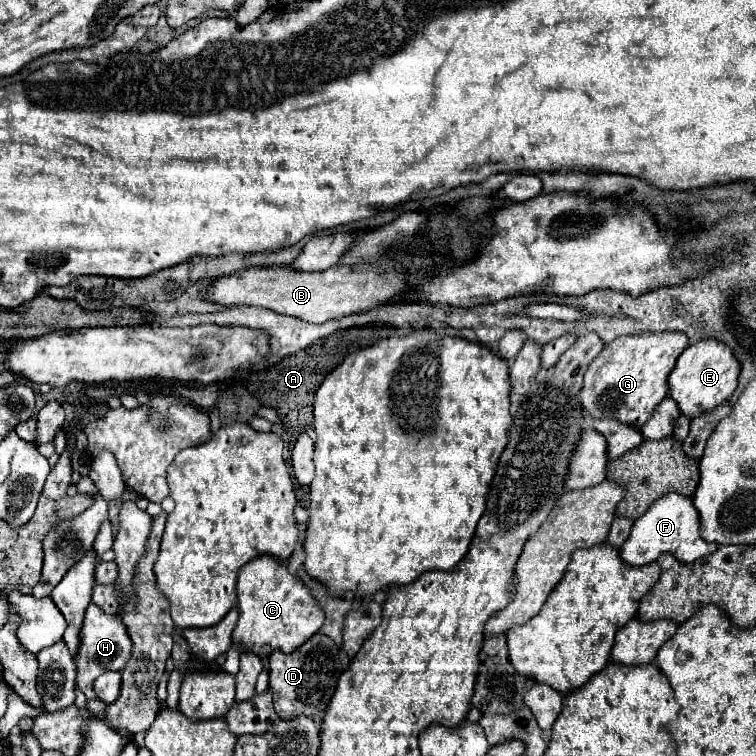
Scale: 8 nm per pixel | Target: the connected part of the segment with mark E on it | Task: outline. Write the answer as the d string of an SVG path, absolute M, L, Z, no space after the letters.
M699 340L689 344L677 358L677 366L669 374L669 396L679 404L681 414L693 418L703 410L711 410L729 400L737 388L737 376L739 362L735 360L735 354L731 354L731 348L719 340Z

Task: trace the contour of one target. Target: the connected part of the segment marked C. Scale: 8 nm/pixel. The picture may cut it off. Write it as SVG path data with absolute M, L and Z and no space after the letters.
M271 554L257 556L239 570L237 580L239 598L239 622L233 632L235 644L249 648L257 656L271 654L273 650L293 652L305 640L309 640L325 622L323 608L315 604L311 590L299 576L289 574L287 564Z

